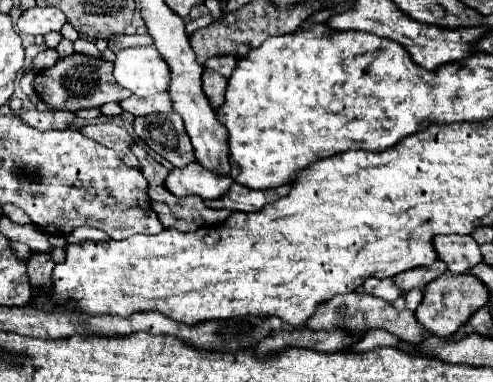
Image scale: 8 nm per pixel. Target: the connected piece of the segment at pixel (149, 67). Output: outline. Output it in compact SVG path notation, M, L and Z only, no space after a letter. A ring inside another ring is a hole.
M153 46L123 48L113 66L117 84L137 96L151 96L169 88L169 66Z

